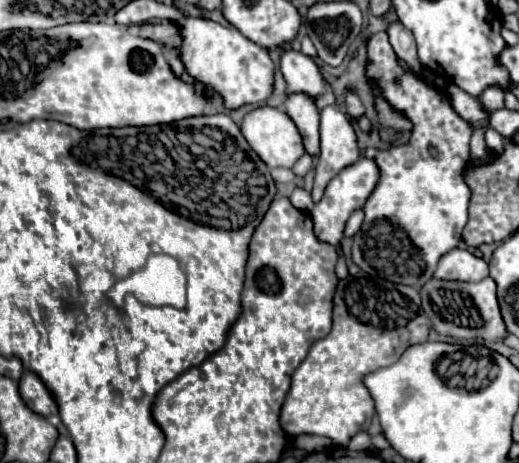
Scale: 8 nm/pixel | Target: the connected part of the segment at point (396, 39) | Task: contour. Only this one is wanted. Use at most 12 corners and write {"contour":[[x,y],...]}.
{"contour":[[398,21],[388,23],[396,55],[414,71],[422,71],[414,35]]}

